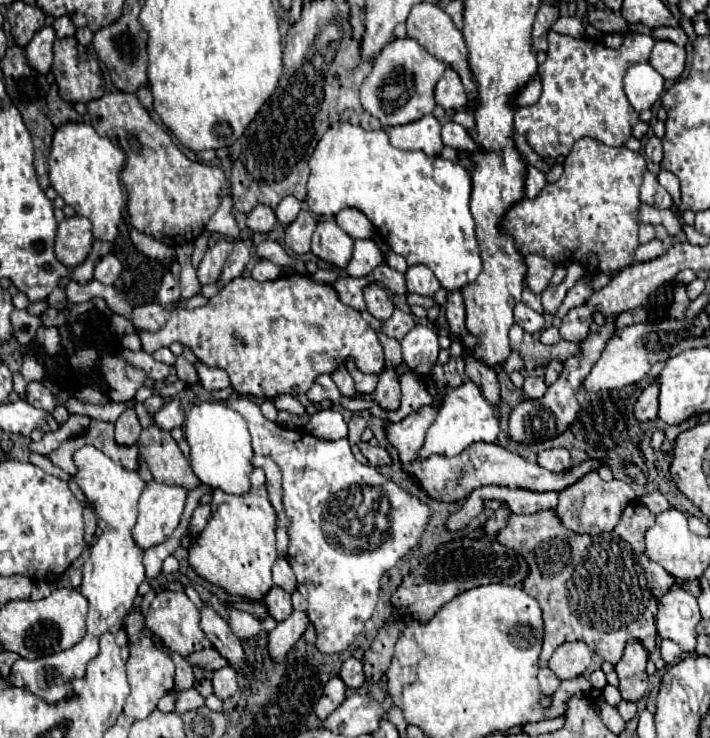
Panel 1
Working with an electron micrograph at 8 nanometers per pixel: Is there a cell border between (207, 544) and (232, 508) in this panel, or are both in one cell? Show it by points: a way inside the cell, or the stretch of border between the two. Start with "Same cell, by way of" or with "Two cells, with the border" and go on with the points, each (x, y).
Same cell, by way of (225, 540)

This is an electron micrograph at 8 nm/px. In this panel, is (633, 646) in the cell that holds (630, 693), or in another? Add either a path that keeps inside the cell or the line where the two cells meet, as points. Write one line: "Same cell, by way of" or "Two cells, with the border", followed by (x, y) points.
Same cell, by way of (638, 652)

